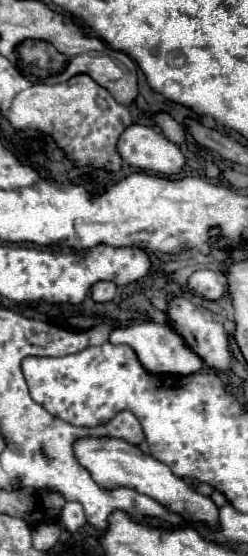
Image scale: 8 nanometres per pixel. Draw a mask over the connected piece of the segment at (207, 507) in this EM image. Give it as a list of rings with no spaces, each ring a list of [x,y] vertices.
[[[78,439],[74,443],[74,451],[82,467],[86,467],[92,475],[92,479],[104,487],[104,489],[114,489],[114,487],[132,487],[138,493],[144,493],[164,505],[170,513],[182,515],[184,519],[192,523],[204,523],[208,529],[216,531],[220,527],[218,523],[218,507],[216,503],[198,493],[196,489],[188,487],[184,479],[176,477],[164,463],[156,461],[154,457],[142,453],[136,445],[130,445],[120,439]]]

